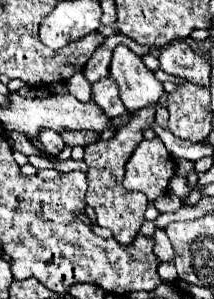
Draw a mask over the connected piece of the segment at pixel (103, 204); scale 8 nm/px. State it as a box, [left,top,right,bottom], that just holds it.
[83,108,155,244]

